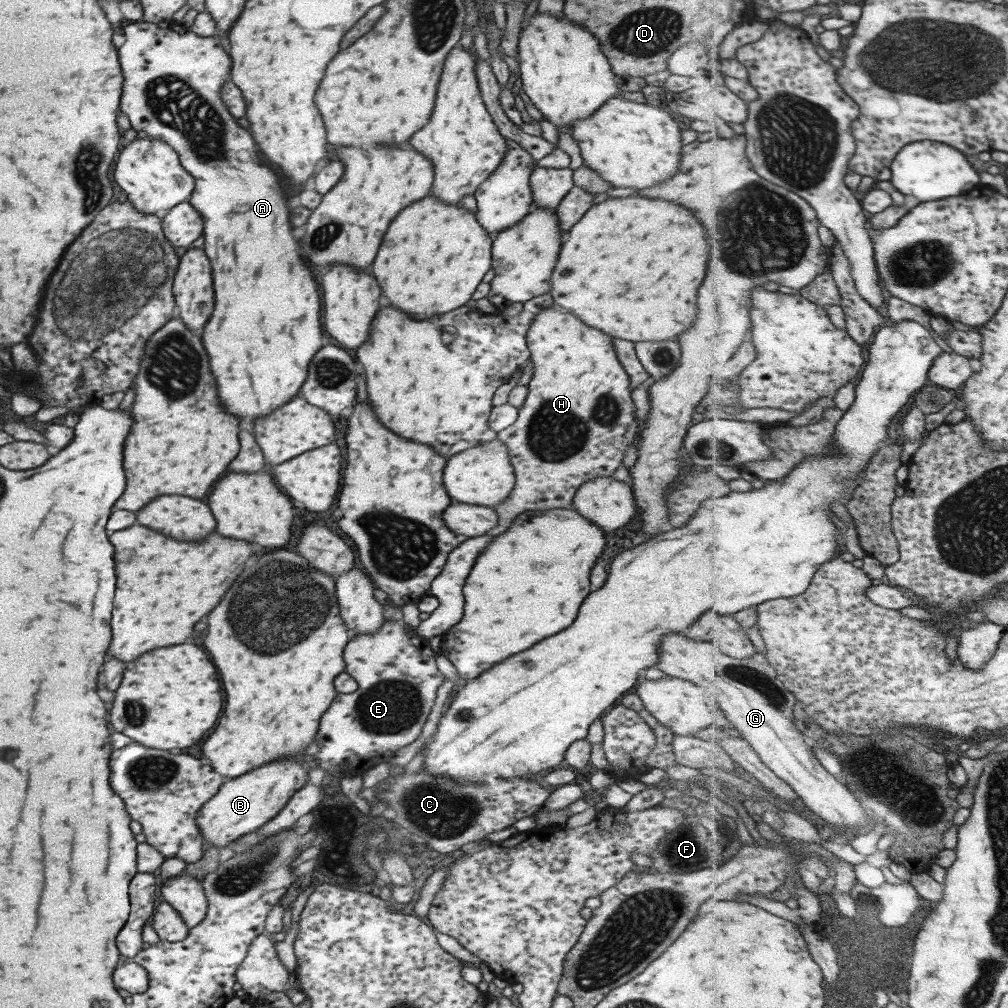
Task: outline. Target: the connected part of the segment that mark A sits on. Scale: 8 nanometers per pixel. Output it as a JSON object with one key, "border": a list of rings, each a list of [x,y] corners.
{"border":[[[163,20],[158,23],[150,23],[147,21],[133,21],[133,23],[122,27],[125,41],[117,48],[117,58],[119,58],[119,66],[121,66],[121,76],[123,76],[123,86],[121,86],[121,100],[119,100],[119,110],[129,118],[131,128],[133,130],[141,130],[145,132],[145,136],[155,138],[155,140],[163,140],[167,142],[173,151],[177,153],[180,165],[193,177],[194,188],[188,198],[188,204],[195,208],[196,212],[203,220],[203,247],[202,250],[205,256],[209,259],[210,270],[213,270],[213,290],[215,290],[215,308],[211,318],[207,319],[202,330],[199,333],[200,342],[207,356],[209,356],[209,370],[215,378],[217,384],[217,398],[219,404],[225,408],[225,412],[237,416],[237,418],[261,418],[267,416],[269,412],[273,412],[275,408],[279,408],[281,404],[287,404],[293,396],[297,395],[297,390],[301,388],[301,384],[305,382],[307,376],[307,364],[311,360],[311,356],[315,354],[321,346],[321,328],[319,328],[319,296],[315,290],[315,282],[311,280],[311,274],[305,266],[305,262],[297,256],[295,248],[297,242],[295,238],[289,234],[289,222],[287,222],[287,208],[285,204],[285,196],[283,196],[283,188],[279,186],[279,176],[273,172],[269,166],[263,166],[265,158],[257,156],[257,148],[255,148],[255,140],[253,140],[248,129],[237,124],[234,116],[231,116],[225,106],[221,104],[219,98],[219,86],[225,83],[225,76],[229,76],[229,55],[222,50],[219,37],[216,35],[197,36],[193,31],[189,30],[185,25],[173,20]]]}

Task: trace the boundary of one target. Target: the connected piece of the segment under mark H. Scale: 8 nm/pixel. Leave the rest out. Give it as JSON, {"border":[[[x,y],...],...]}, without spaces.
{"border":[[[555,304],[533,316],[527,328],[525,341],[533,374],[524,401],[518,408],[516,419],[496,436],[507,448],[509,462],[514,472],[514,482],[507,500],[497,504],[499,522],[488,530],[487,536],[495,536],[509,528],[509,522],[525,510],[549,510],[572,508],[572,498],[581,484],[595,477],[611,477],[623,460],[627,446],[633,446],[640,436],[633,401],[629,397],[629,379],[617,360],[609,336],[597,332],[573,317],[567,311],[559,312]]]}

